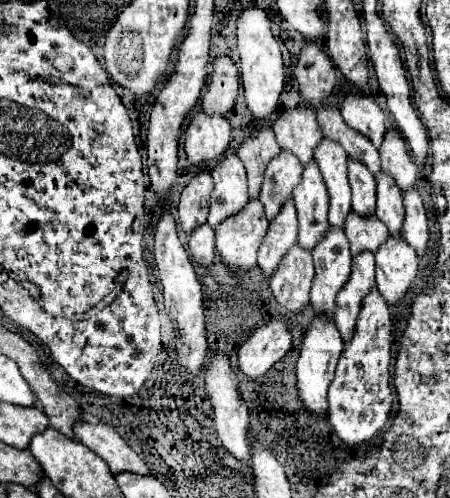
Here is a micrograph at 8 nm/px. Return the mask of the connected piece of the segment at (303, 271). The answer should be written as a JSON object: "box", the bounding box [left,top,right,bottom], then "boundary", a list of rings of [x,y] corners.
{"box":[270,246,314,314],"boundary":[[[294,246],[290,256],[282,260],[278,272],[270,278],[270,290],[280,306],[292,314],[300,314],[310,302],[310,288],[314,280],[312,254]]]}

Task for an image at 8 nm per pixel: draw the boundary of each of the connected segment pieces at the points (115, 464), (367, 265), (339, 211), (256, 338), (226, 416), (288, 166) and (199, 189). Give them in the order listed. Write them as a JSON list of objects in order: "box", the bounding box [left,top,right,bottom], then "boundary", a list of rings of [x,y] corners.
[{"box":[74,420,150,474],"boundary":[[[78,420],[74,424],[74,436],[90,450],[94,450],[98,456],[102,456],[112,474],[118,472],[150,474],[146,462],[132,450],[132,446],[124,442],[124,438],[110,424],[104,422],[92,424],[88,420]]]},{"box":[334,256,374,342],"boundary":[[[358,256],[358,260],[352,260],[350,284],[338,292],[338,308],[334,316],[344,342],[352,340],[362,302],[372,292],[374,284],[374,256]]]},{"box":[314,140,352,230],"boundary":[[[322,140],[322,144],[318,144],[318,148],[314,150],[314,160],[324,176],[330,194],[330,226],[344,230],[346,218],[352,210],[346,152],[342,152],[340,144],[334,144],[332,140]]]},{"box":[236,320,292,378],"boundary":[[[270,320],[258,328],[236,352],[240,372],[250,378],[262,378],[288,350],[292,348],[292,336],[282,320]]]},{"box":[206,356,250,462],"boundary":[[[212,356],[208,366],[206,366],[206,390],[208,390],[208,398],[214,406],[214,420],[216,420],[216,430],[218,436],[222,440],[222,446],[240,462],[250,462],[250,442],[248,442],[248,430],[250,430],[250,414],[246,408],[246,402],[240,396],[238,390],[238,378],[230,368],[230,358],[228,356]]]},{"box":[260,152,302,222],"boundary":[[[280,152],[278,160],[274,160],[270,168],[266,168],[260,202],[266,208],[268,222],[272,222],[282,210],[284,202],[292,198],[294,188],[302,180],[302,170],[302,164],[298,164],[298,160],[290,156],[290,152]]]},{"box":[178,170,214,234],"boundary":[[[200,170],[184,188],[178,202],[178,216],[180,216],[180,228],[186,234],[192,234],[198,226],[206,224],[212,190],[214,184],[208,170]]]}]

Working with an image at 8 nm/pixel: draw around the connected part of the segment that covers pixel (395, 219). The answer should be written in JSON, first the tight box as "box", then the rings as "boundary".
{"box":[376,172,404,238],"boundary":[[[380,172],[378,180],[378,200],[376,200],[376,216],[388,226],[388,232],[392,238],[402,236],[404,226],[404,204],[402,204],[402,192],[394,188],[394,180]]]}

